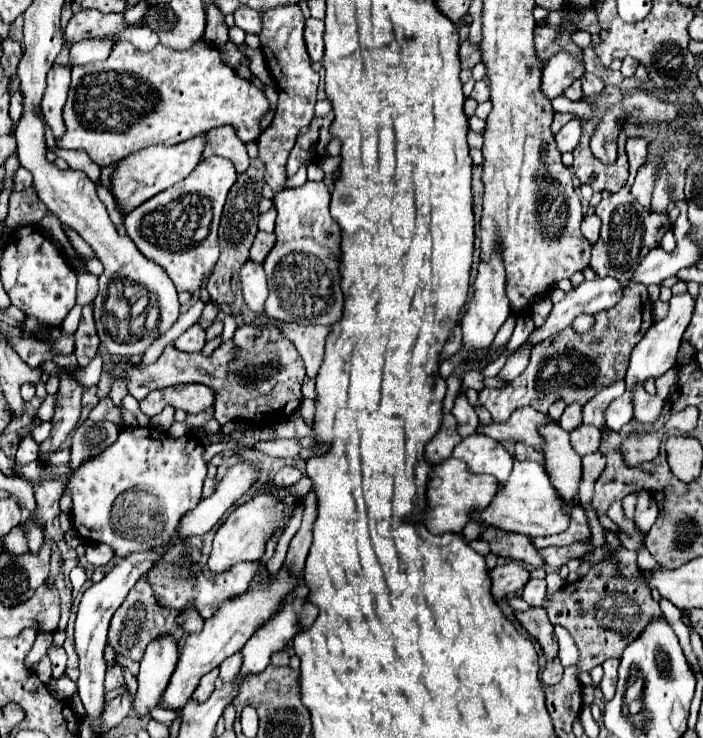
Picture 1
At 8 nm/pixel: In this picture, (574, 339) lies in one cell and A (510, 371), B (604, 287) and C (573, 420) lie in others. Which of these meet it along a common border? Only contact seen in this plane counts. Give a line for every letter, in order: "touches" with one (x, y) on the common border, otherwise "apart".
A: touches (526, 365)
B: touches (613, 306)
C: touches (575, 403)

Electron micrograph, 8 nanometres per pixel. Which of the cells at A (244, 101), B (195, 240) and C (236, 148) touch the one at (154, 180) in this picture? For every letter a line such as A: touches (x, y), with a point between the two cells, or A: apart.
A: touches (160, 144)
B: touches (165, 189)
C: touches (205, 145)

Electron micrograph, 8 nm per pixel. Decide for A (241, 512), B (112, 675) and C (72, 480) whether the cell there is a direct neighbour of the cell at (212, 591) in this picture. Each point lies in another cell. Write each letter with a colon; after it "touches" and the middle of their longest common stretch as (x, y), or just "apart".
A: touches (244, 561)
B: apart
C: touches (175, 565)

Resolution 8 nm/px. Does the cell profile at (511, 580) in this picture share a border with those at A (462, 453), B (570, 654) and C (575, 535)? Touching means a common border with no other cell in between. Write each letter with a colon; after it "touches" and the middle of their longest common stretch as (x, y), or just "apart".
A: apart
B: apart
C: apart

